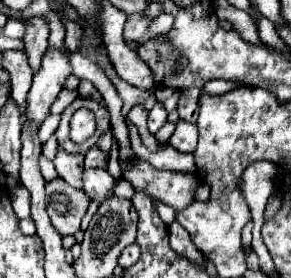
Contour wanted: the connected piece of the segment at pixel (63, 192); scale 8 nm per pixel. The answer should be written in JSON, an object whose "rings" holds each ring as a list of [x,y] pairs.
{"rings":[[[55,178],[45,182],[45,196],[47,196],[47,214],[55,230],[61,236],[75,234],[91,202],[87,194],[83,190],[69,186],[63,178]]]}

